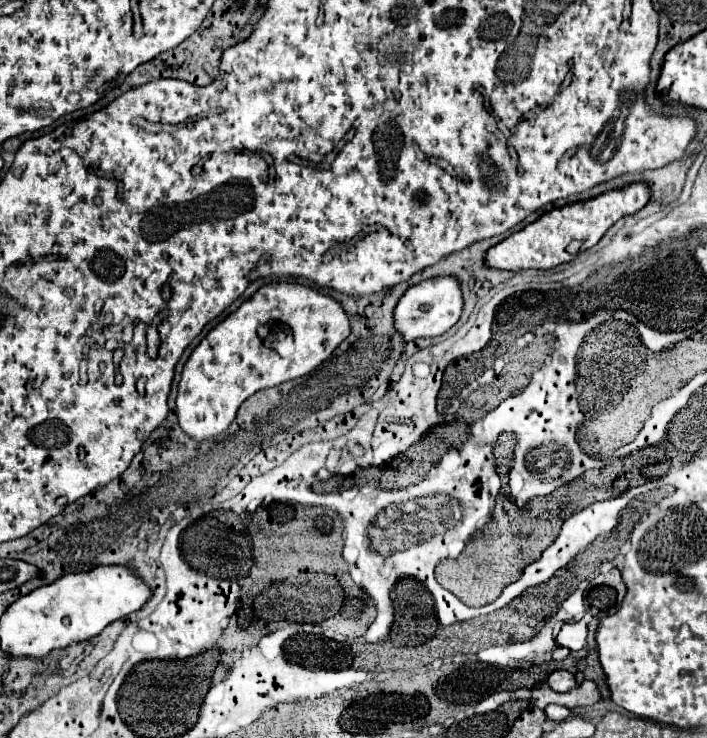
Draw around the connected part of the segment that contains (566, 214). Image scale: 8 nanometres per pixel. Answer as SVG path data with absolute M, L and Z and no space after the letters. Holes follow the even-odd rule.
M632 183L624 189L610 191L598 195L594 199L572 203L560 209L552 209L544 213L534 223L526 225L522 231L506 237L498 245L486 251L486 267L490 269L504 269L504 271L520 271L520 269L552 269L556 265L572 261L578 253L594 247L602 235L622 217L640 211L648 203L648 187L644 183ZM570 245L578 245L578 251L572 253Z

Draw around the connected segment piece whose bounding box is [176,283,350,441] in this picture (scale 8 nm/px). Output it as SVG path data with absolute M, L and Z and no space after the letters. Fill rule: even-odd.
M296 283L264 285L252 299L244 301L238 311L218 323L192 351L178 385L178 425L194 441L224 433L250 395L312 373L332 355L348 333L350 323L344 309L328 295ZM270 321L280 321L292 329L296 351L290 357L280 357L262 343L258 329Z

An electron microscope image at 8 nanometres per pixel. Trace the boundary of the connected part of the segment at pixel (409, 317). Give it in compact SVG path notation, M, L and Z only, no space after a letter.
M436 277L426 279L410 287L394 309L394 329L402 335L404 341L416 341L422 337L444 335L460 317L462 311L462 293L454 277Z

